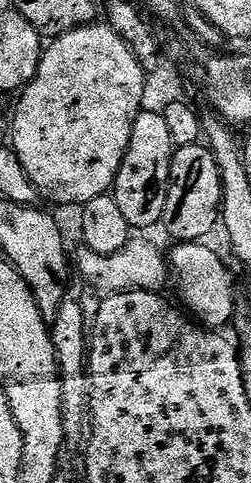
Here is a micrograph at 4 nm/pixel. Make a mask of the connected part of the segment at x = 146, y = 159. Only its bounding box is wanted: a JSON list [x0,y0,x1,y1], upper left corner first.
[114,110,172,228]

